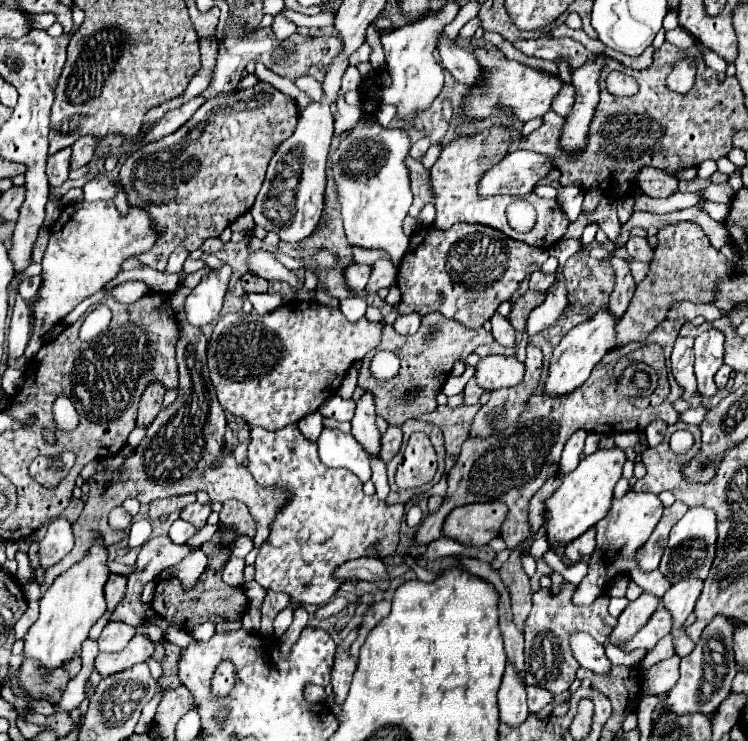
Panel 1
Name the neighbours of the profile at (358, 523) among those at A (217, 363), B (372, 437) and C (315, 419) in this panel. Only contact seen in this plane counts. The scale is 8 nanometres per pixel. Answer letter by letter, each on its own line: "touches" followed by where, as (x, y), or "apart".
A: touches (275, 429)
B: apart
C: touches (304, 435)

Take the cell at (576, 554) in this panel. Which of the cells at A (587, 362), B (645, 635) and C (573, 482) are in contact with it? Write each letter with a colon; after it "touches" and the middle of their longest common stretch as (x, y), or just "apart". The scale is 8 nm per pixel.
A: apart
B: apart
C: touches (579, 535)

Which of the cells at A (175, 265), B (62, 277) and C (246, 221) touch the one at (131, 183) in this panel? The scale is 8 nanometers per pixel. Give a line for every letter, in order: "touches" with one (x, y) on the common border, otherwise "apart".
A: touches (173, 251)
B: touches (152, 226)
C: touches (238, 217)

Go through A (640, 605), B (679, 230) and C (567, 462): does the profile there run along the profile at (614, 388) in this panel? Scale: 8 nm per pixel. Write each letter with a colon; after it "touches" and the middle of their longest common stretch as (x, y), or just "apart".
A: apart
B: touches (645, 339)
C: touches (566, 442)

